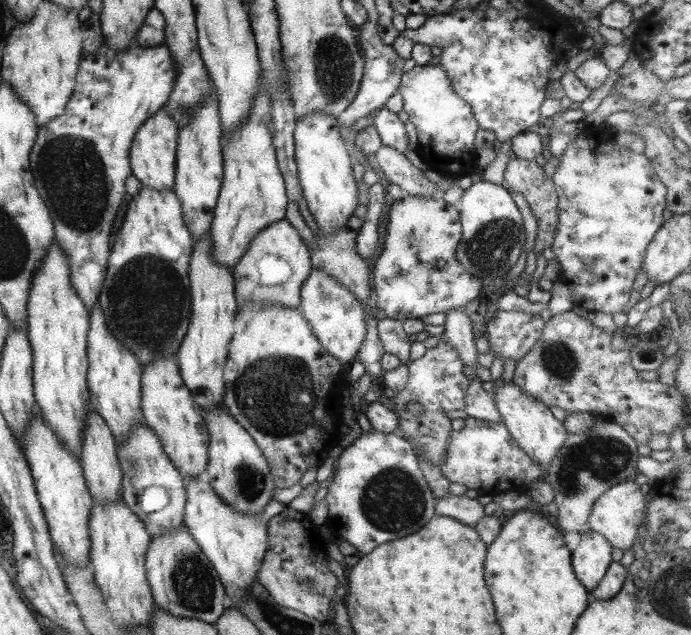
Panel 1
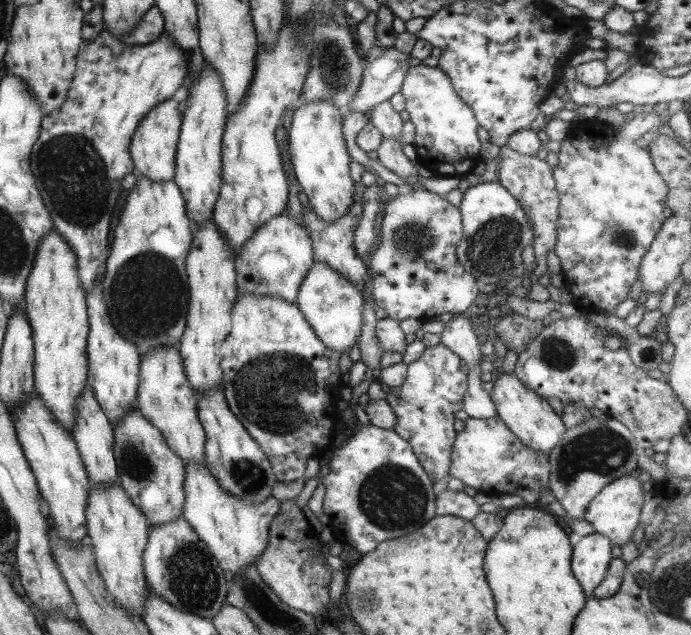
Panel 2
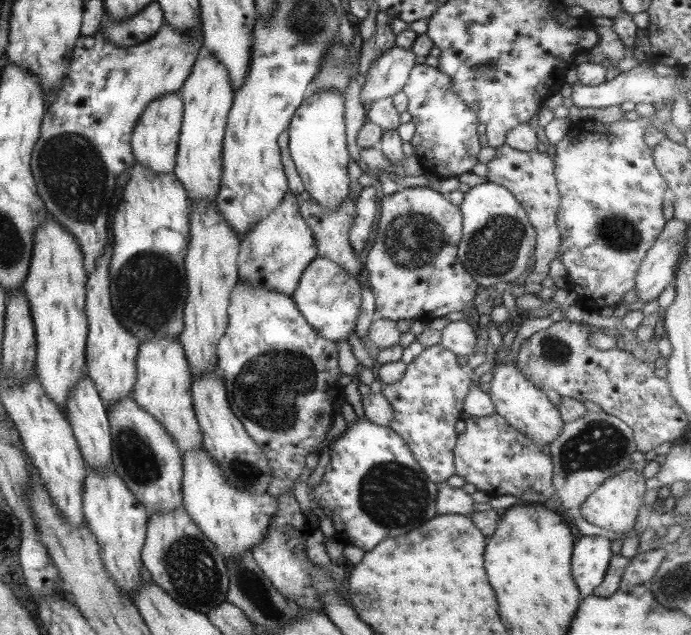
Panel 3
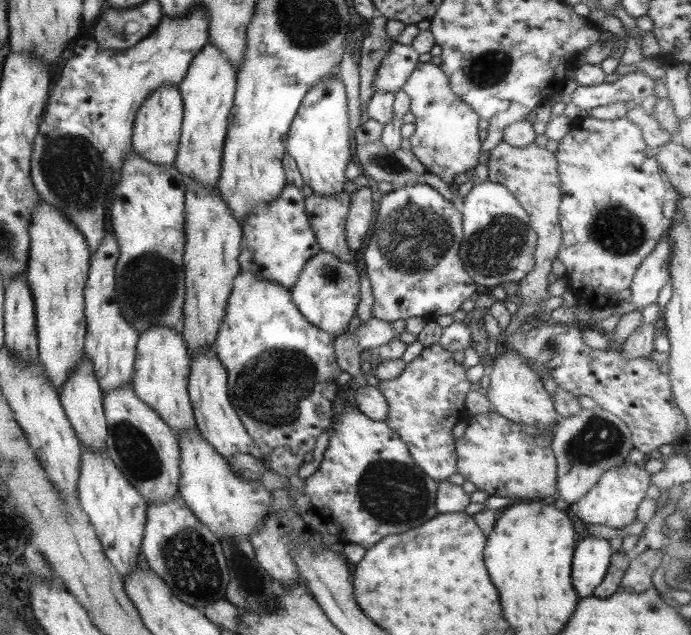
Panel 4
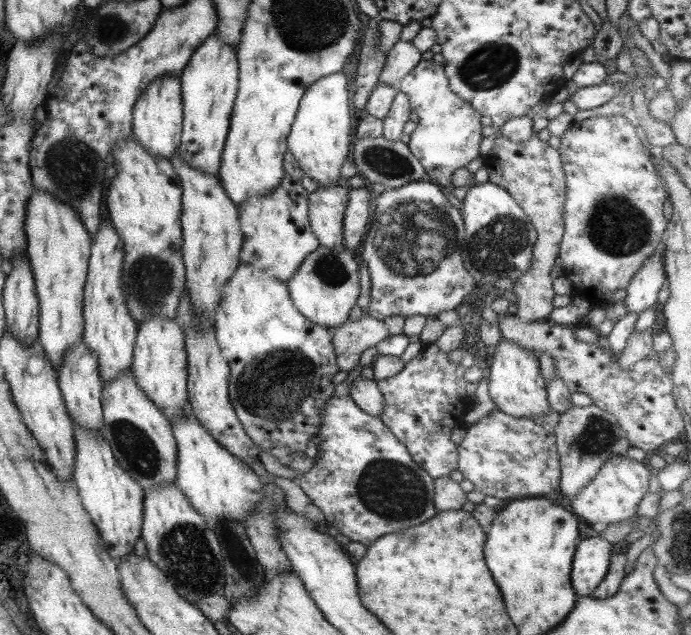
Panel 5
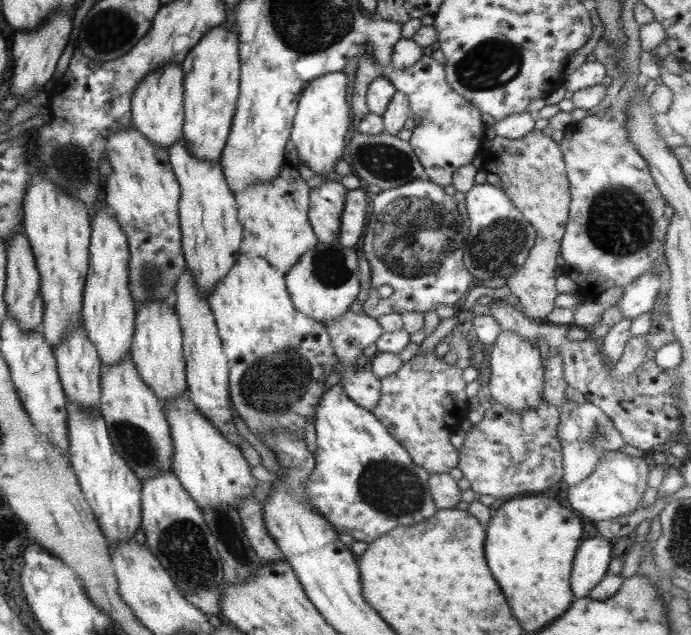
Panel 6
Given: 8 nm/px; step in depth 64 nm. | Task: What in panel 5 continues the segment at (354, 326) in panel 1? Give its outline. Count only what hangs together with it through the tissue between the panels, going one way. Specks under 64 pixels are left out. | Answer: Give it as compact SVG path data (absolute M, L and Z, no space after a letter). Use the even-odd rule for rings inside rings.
M319 245L303 260L293 277L286 282L289 298L297 312L327 330L347 321L360 289L358 266L352 255L353 252L347 251L343 246L329 248Z

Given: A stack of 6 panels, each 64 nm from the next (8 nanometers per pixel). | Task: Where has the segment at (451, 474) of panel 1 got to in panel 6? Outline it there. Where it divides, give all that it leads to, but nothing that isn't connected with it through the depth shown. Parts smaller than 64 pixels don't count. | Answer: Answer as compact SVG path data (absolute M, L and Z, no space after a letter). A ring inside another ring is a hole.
M541 399L537 407L509 411L492 400L483 418L465 433L458 448L456 468L469 481L478 495L511 499L515 496L537 495L562 478L561 445L556 428L559 422L557 406Z

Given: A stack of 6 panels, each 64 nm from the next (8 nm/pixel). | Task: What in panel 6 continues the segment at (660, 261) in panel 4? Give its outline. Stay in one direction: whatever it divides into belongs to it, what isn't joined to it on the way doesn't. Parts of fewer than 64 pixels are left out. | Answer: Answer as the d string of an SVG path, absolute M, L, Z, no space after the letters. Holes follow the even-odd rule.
M656 273L641 274L634 282L623 287L623 295L616 302L620 318L637 318L653 306L659 290L659 276Z

